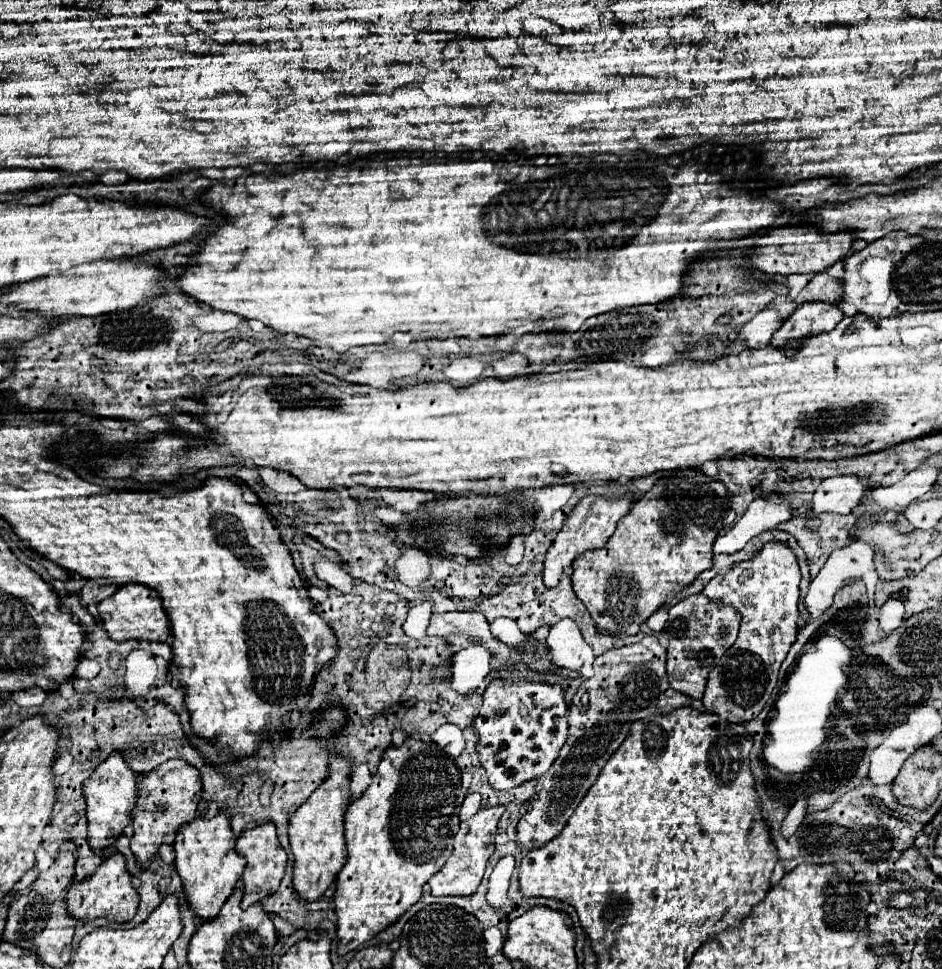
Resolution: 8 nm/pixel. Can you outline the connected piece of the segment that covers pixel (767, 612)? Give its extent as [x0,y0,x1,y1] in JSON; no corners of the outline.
[702,543,800,723]

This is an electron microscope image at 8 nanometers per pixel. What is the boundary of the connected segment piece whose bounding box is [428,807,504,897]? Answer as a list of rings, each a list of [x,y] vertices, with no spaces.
[[[488,807],[488,809],[480,809],[472,819],[460,823],[458,833],[454,835],[454,849],[452,855],[446,859],[444,867],[428,881],[430,885],[430,893],[440,897],[440,895],[472,895],[476,893],[488,857],[494,853],[494,837],[498,831],[498,819],[502,817],[504,807]]]

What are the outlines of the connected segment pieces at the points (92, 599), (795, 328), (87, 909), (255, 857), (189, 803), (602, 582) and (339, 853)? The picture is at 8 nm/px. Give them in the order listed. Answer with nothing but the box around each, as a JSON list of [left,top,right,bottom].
[[80,581,116,607],[770,302,842,349],[66,853,140,923],[236,823,288,909],[130,761,202,869],[572,469,730,637],[288,757,350,901]]

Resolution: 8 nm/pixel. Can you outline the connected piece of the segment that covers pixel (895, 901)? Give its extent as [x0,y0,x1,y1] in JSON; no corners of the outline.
[888,891,912,909]

